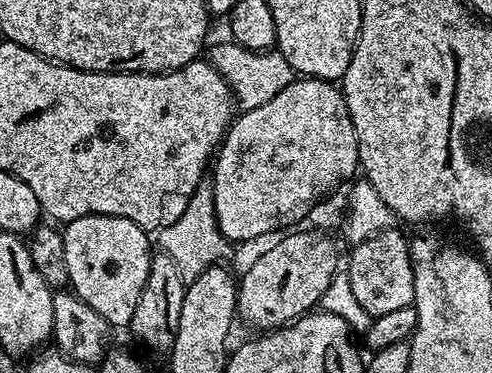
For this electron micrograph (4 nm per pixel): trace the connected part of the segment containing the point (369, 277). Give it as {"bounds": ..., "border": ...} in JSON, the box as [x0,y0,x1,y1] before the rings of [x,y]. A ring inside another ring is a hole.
{"bounds":[347,228,415,317],"border":[[[385,228],[351,248],[353,253],[350,254],[347,265],[351,291],[355,294],[356,301],[371,317],[382,316],[390,310],[403,310],[403,306],[413,304],[415,274],[413,255],[409,252],[410,237],[404,236],[399,228]]]}

